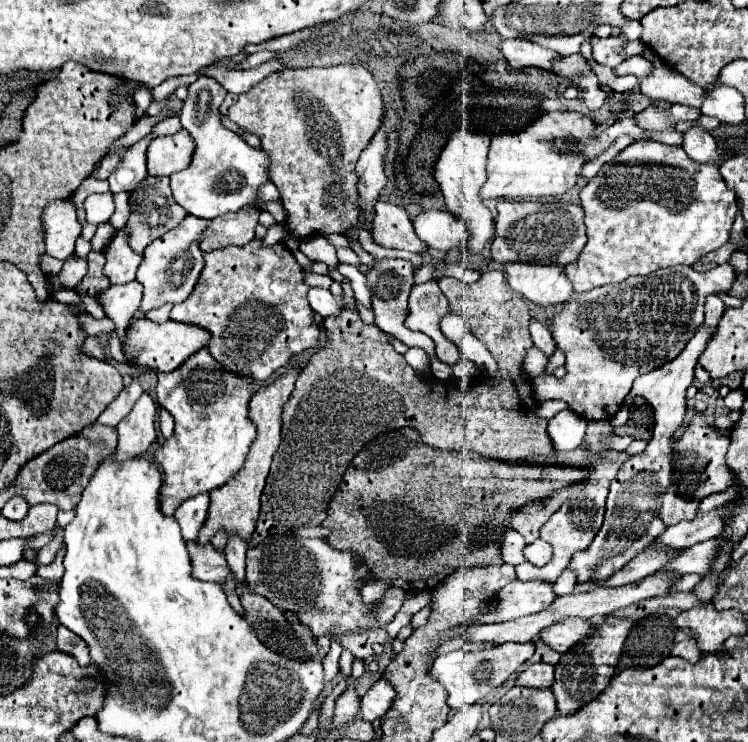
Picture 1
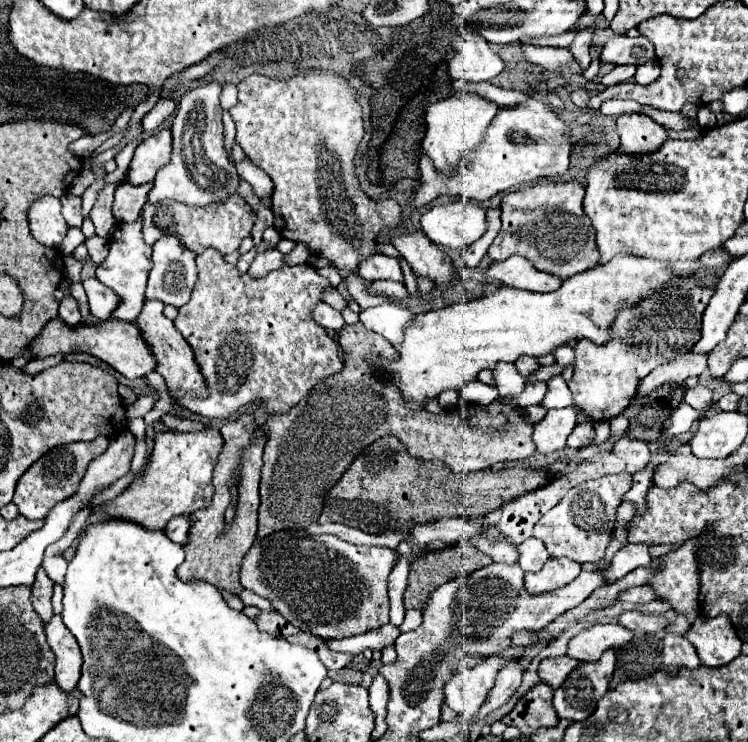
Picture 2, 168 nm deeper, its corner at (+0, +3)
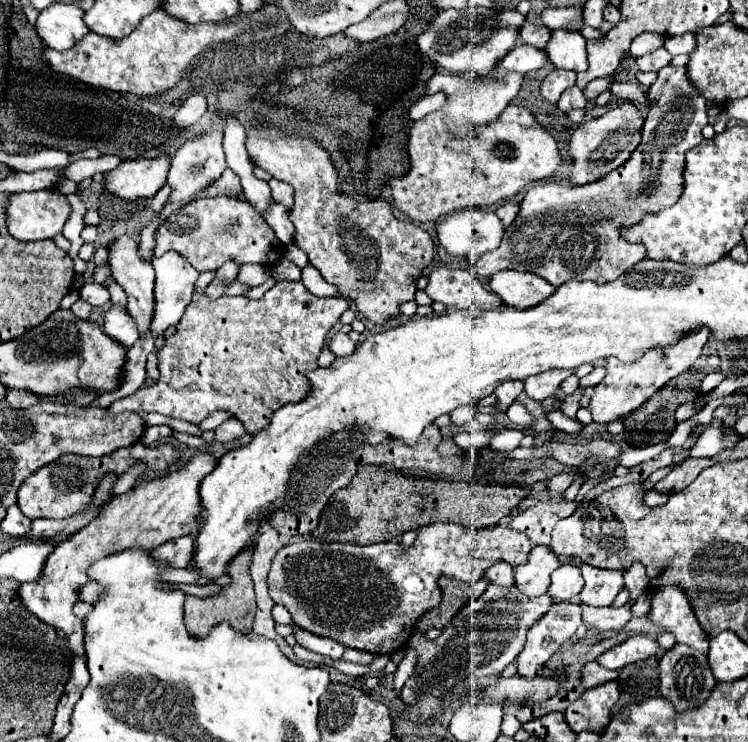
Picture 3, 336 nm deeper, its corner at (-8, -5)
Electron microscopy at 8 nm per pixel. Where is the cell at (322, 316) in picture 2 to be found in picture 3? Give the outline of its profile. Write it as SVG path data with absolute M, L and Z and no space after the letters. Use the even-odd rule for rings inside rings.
M336 332L336 334L330 338L330 350L332 350L338 358L342 358L342 356L352 354L352 352L356 350L356 344L354 344L354 340L352 340L348 334Z

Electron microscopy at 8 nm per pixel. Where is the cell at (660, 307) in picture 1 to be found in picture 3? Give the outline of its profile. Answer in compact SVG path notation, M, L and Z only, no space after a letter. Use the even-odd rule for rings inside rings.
M698 328L696 332L688 332L688 336L682 336L678 342L670 346L646 350L642 358L634 360L630 366L612 356L606 358L606 376L600 384L594 386L594 394L588 404L592 420L600 424L610 424L614 420L620 420L622 416L636 412L656 390L666 386L674 376L688 370L696 362L696 358L700 358L700 352L708 342L708 336L708 328Z

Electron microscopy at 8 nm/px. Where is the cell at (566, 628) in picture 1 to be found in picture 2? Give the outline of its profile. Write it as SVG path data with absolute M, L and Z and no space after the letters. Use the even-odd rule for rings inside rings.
M596 624L568 644L568 656L576 656L584 662L598 662L602 652L618 650L632 640L632 632L620 624Z

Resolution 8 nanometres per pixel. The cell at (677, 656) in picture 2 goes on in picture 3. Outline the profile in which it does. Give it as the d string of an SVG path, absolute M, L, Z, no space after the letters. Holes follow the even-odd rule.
M676 644L660 658L660 694L668 698L678 710L688 710L700 706L708 696L710 690L716 686L716 680L710 672L706 654L696 652L684 644Z

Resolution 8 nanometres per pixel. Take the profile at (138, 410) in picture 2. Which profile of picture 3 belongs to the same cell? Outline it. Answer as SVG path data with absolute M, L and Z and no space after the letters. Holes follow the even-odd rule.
M302 280L278 282L260 300L252 300L248 296L222 296L218 300L210 300L206 292L194 294L194 302L176 326L176 334L166 338L164 348L158 352L160 380L154 386L136 390L132 396L116 400L110 406L110 412L158 412L170 418L200 424L206 416L222 410L238 418L246 432L260 432L268 426L270 416L280 406L304 400L304 396L308 396L312 384L308 384L306 372L318 368L318 356L326 342L326 334L344 310L348 310L348 300L342 296L314 296Z

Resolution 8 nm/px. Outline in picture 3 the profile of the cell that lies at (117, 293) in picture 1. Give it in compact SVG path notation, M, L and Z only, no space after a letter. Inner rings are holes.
M84 284L80 288L80 298L92 306L104 306L110 302L108 290L104 284Z

